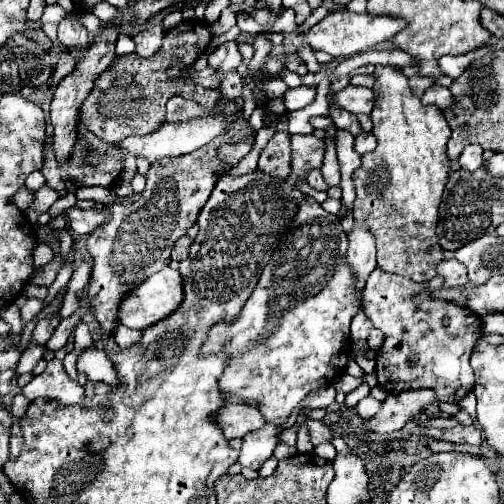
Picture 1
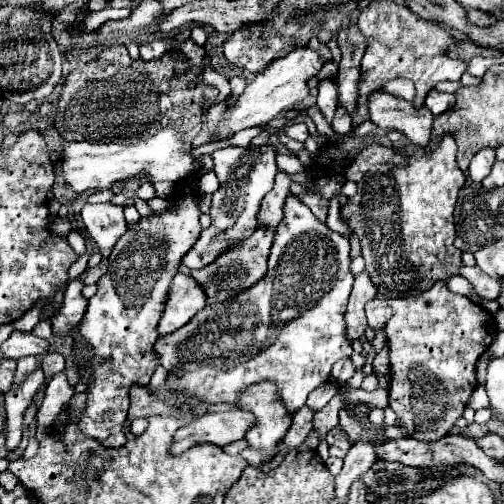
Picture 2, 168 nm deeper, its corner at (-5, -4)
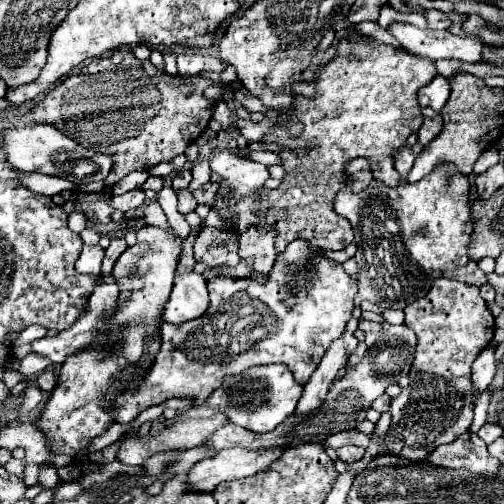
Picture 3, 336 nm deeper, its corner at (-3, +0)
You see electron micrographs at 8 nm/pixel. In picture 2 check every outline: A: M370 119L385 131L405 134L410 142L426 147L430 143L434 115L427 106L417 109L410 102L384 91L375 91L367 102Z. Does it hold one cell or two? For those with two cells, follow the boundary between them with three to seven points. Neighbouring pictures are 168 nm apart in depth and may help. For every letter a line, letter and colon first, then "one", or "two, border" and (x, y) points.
A: one

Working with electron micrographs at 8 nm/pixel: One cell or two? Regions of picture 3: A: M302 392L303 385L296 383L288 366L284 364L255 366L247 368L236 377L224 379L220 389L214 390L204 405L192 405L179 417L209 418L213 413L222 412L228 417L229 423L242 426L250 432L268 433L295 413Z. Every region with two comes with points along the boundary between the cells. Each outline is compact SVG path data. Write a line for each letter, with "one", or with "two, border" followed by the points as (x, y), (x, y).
A: one

